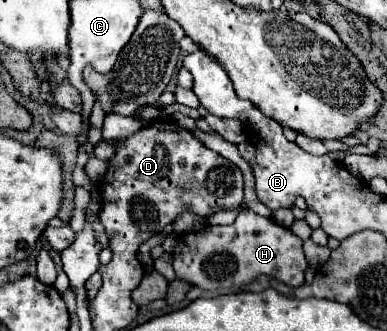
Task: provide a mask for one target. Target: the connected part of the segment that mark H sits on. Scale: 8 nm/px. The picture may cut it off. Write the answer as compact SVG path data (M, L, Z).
M241 211L233 225L207 225L195 233L181 235L173 251L173 269L177 279L187 281L203 291L241 289L259 275L269 275L289 287L303 285L307 259L301 249L303 241L287 227L253 211Z

